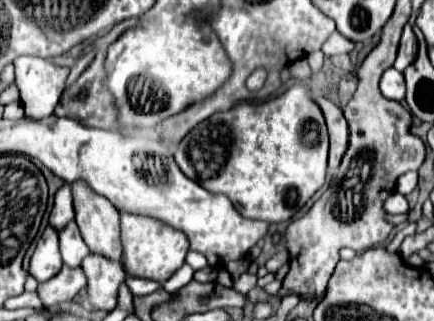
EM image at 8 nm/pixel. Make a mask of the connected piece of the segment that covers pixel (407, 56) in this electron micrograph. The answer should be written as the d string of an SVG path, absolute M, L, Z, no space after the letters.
M407 24L403 28L403 34L401 34L401 44L399 44L399 54L397 54L397 60L395 60L395 68L399 72L403 72L405 64L411 62L415 58L415 52L417 52L417 40L415 40L415 34L411 30L411 26Z

